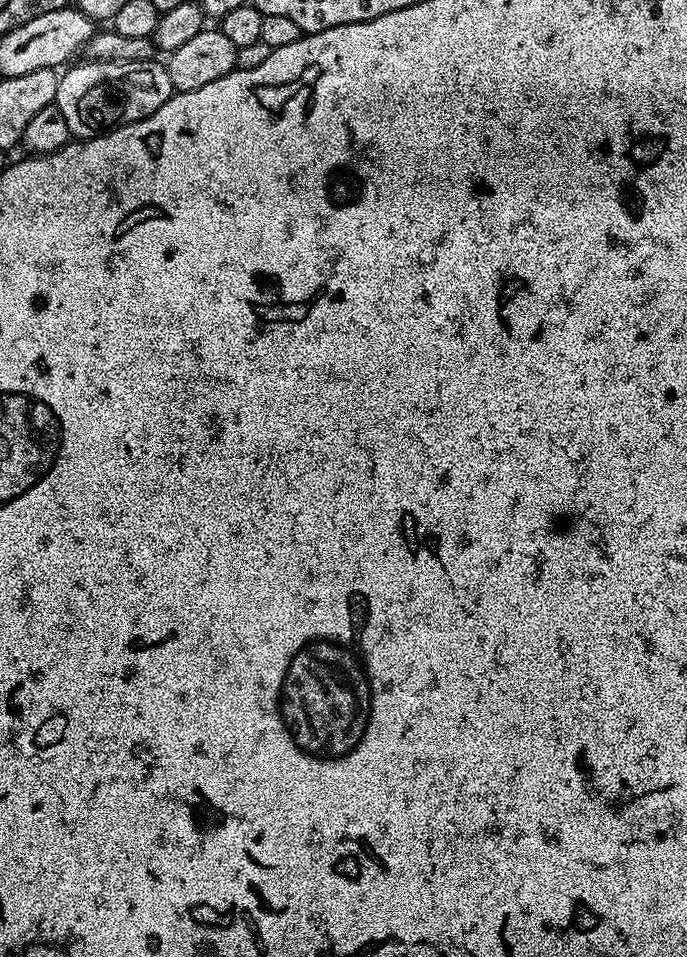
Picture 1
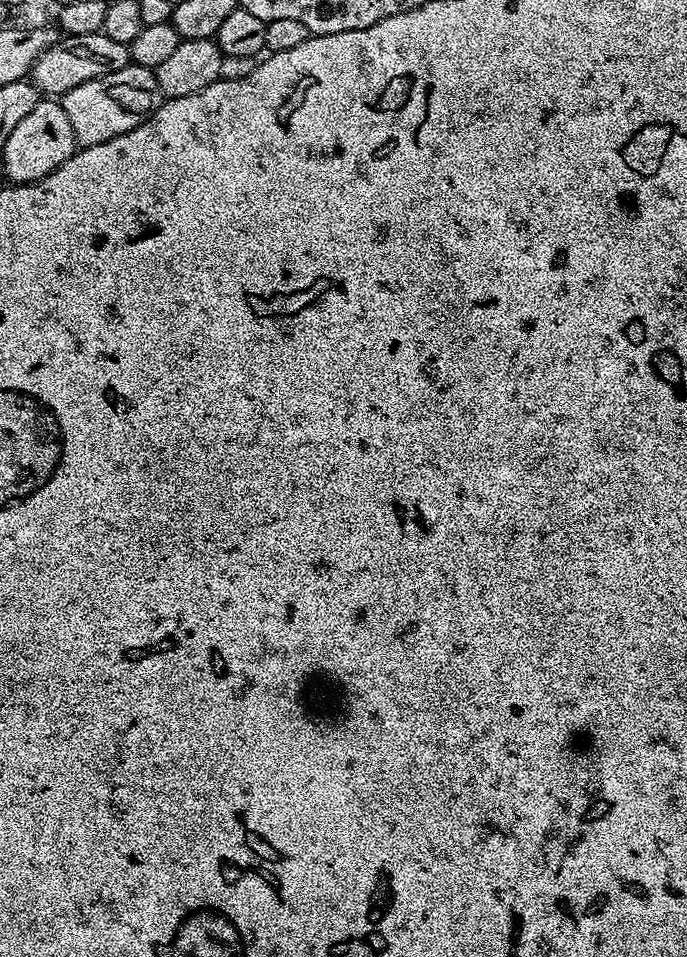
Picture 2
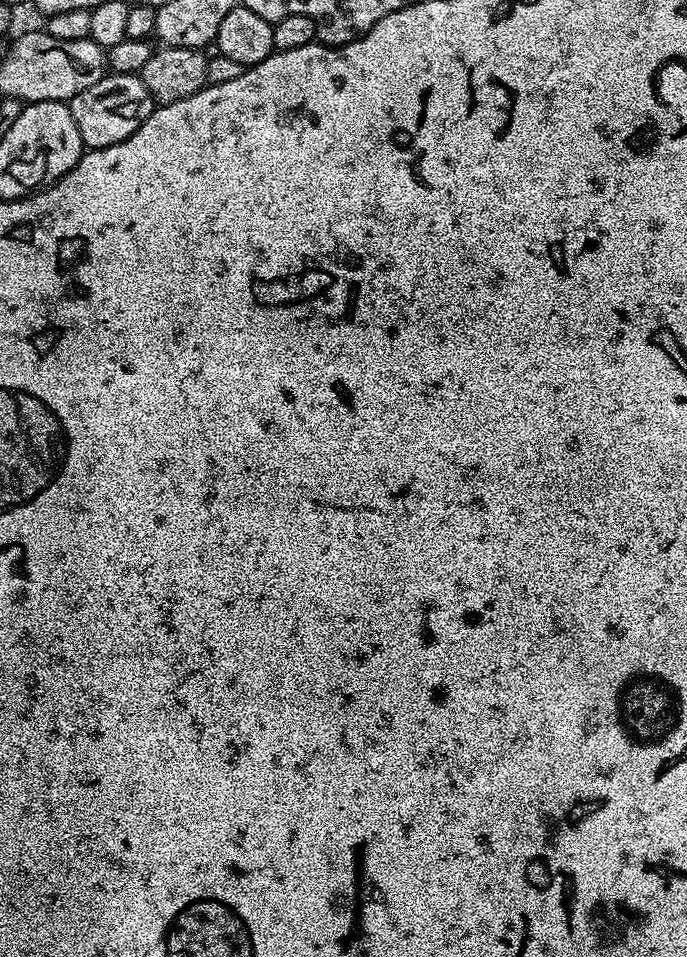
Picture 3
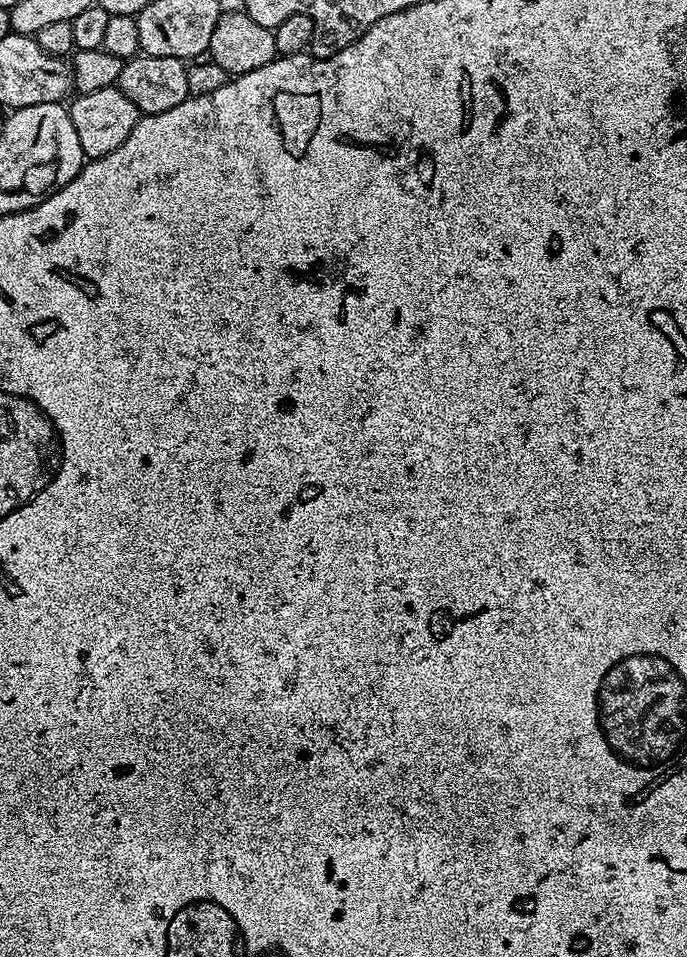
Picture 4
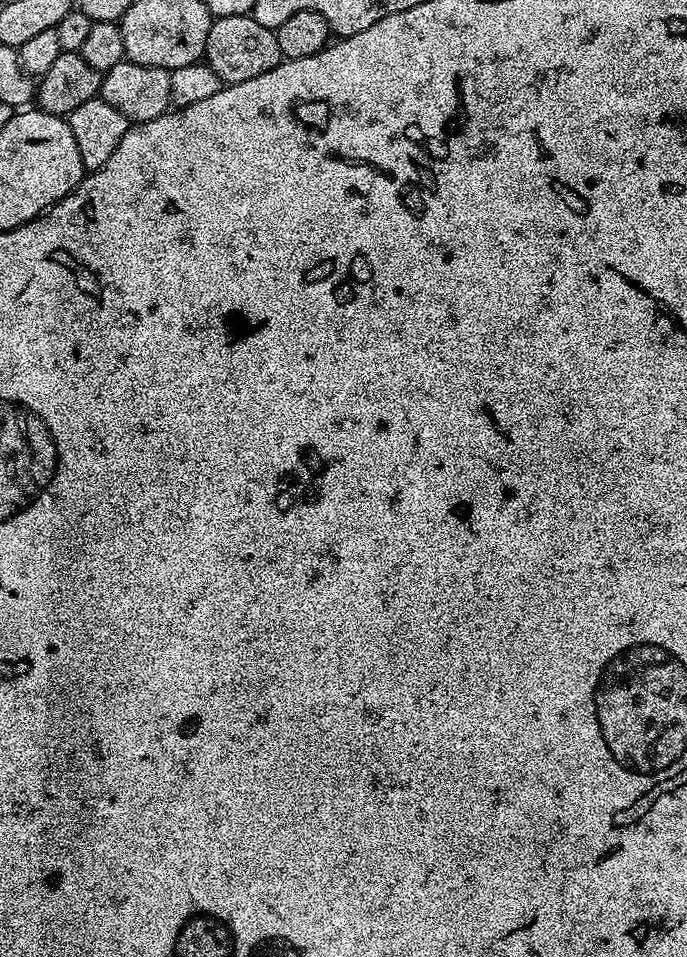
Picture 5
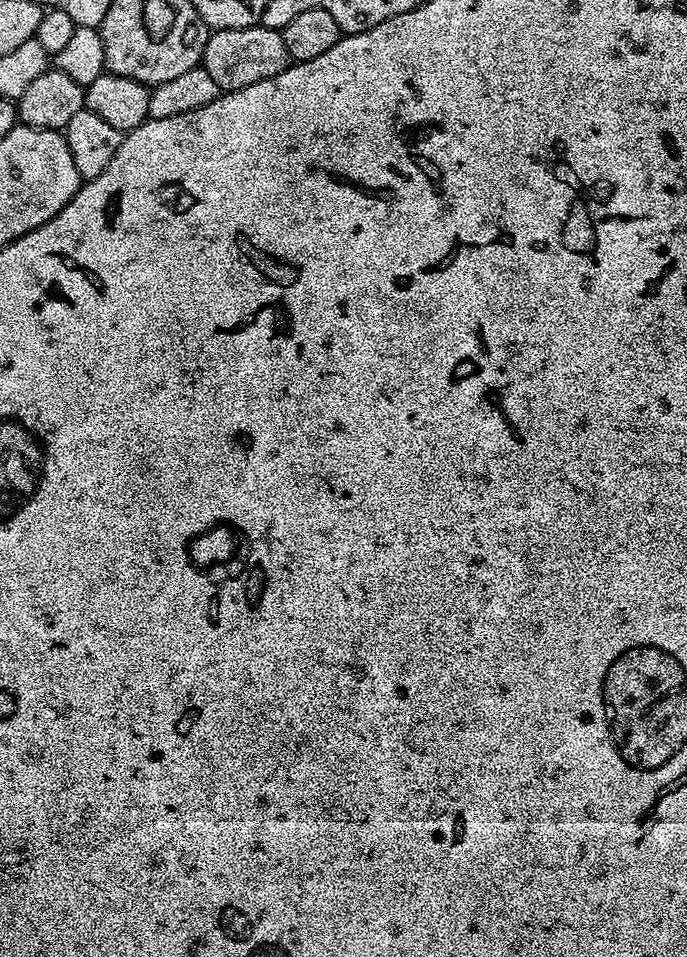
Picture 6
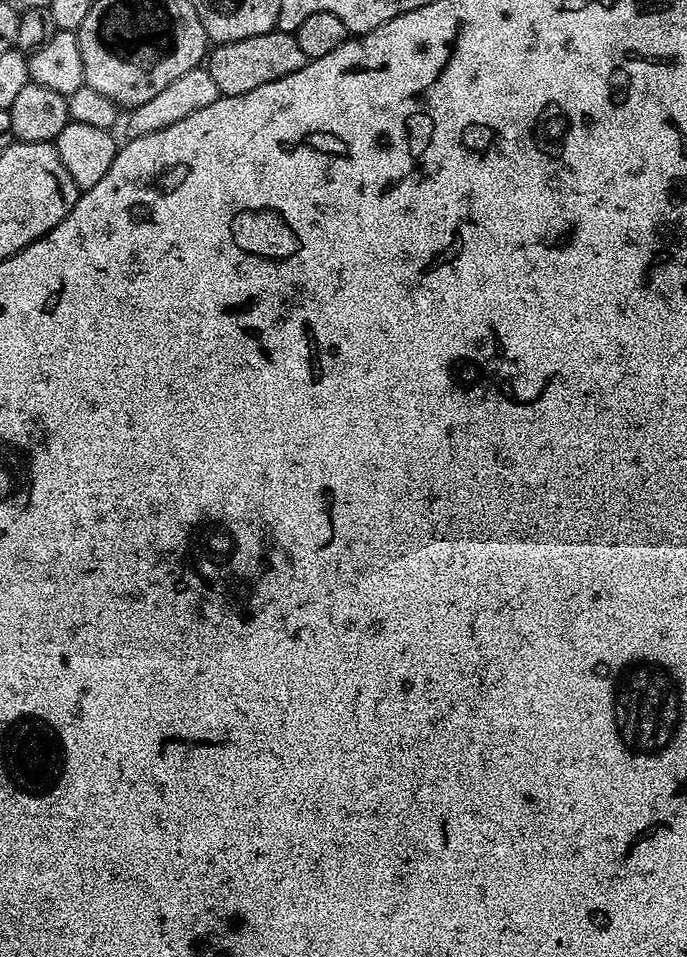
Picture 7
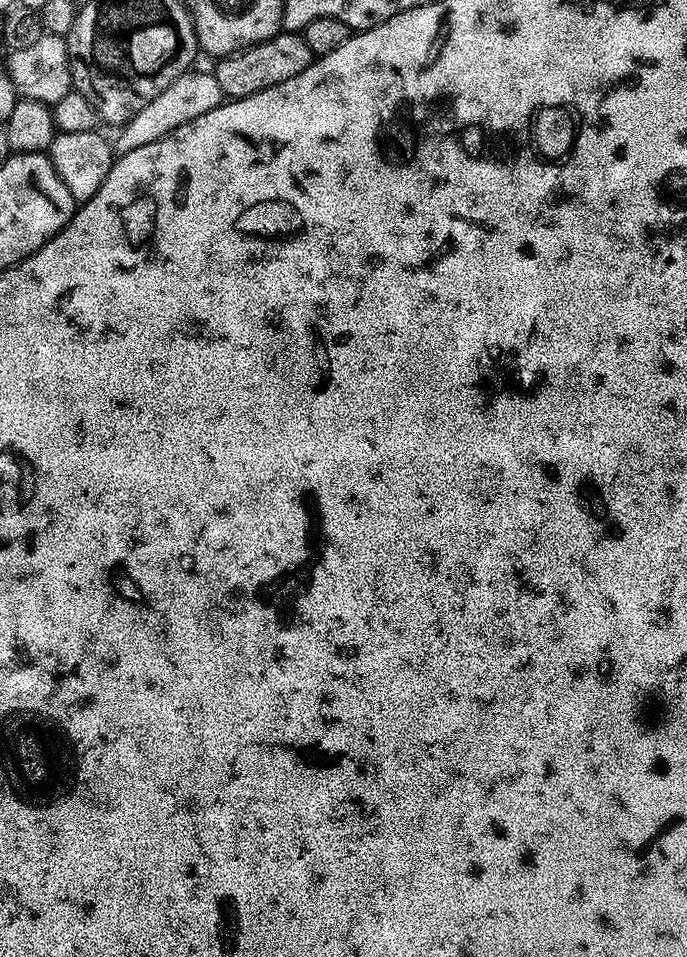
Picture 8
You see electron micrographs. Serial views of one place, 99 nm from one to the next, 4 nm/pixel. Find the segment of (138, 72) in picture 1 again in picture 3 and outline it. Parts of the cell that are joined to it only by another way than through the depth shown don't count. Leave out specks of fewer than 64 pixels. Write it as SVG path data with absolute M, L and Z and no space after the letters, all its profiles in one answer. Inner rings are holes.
M108 74L94 86L82 90L82 94L73 96L70 107L85 149L91 150L114 146L130 138L130 134L134 134L134 130L138 130L138 126L150 118L154 101L139 75Z

